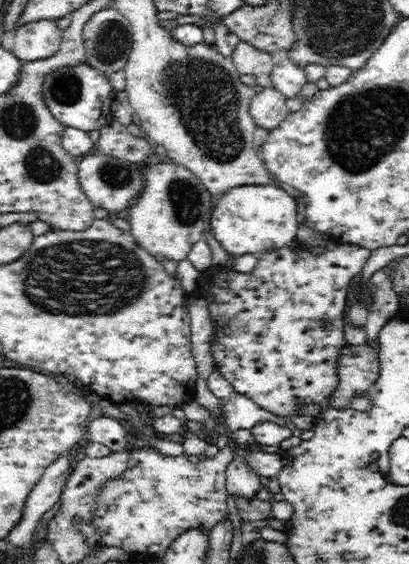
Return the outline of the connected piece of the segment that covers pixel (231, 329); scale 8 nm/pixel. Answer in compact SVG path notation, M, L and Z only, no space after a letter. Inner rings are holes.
M289 245L283 246L278 250L272 250L267 253L259 253L257 255L257 263L252 273L240 273L236 270L228 272L221 270L219 266L211 265L201 272L199 276L199 283L195 291L197 298L206 299L208 301L208 309L212 315L212 324L214 326L214 333L211 340L211 352L213 355L215 371L222 374L224 379L235 389L236 393L240 393L250 397L256 402L259 408L264 411L273 413L276 416L284 418L292 418L303 414L303 410L311 408L316 405L321 414L331 409L331 401L334 400L334 394L339 388L339 359L340 354L343 354L343 348L347 346L347 339L344 336L344 304L346 304L346 296L348 296L348 286L353 276L366 266L371 250L360 248L359 246L350 247L348 245L328 246L327 250L320 254L314 254L310 247L304 247L302 252L296 253ZM321 319L329 319L331 326L324 326L321 324Z

